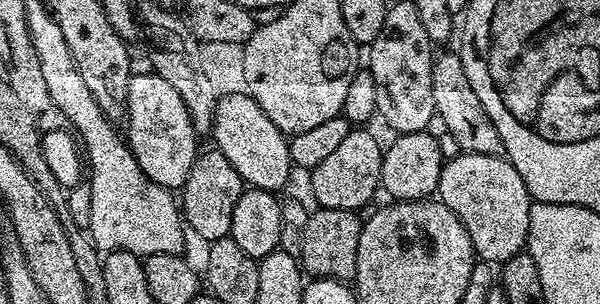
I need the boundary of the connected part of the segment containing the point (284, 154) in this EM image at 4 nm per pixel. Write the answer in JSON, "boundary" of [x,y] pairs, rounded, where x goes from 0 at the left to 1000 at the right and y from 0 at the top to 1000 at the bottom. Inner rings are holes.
{"boundary":[[[410,303],[382,309],[358,336],[348,447],[358,457],[357,484],[363,500],[388,533],[388,559],[402,572],[407,609],[455,635],[477,612],[488,569],[480,451],[448,401],[442,362]]]}

